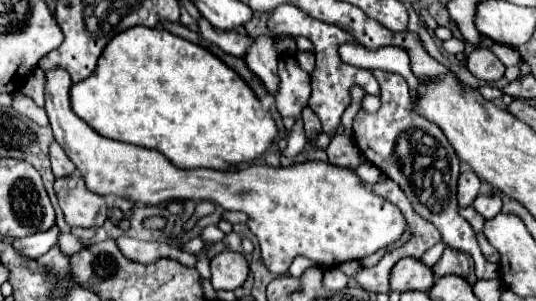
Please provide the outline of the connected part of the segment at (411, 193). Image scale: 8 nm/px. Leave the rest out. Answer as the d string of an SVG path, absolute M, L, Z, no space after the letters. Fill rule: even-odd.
M374 71L374 75L380 83L382 105L376 113L358 111L354 117L354 141L362 155L380 171L384 171L406 193L414 211L440 231L444 245L474 257L478 279L498 279L498 265L492 265L484 259L470 223L458 215L456 181L460 173L460 161L454 147L448 143L444 131L438 125L416 113L408 95L408 83L402 75L388 71ZM434 173L440 173L442 179L436 181Z

